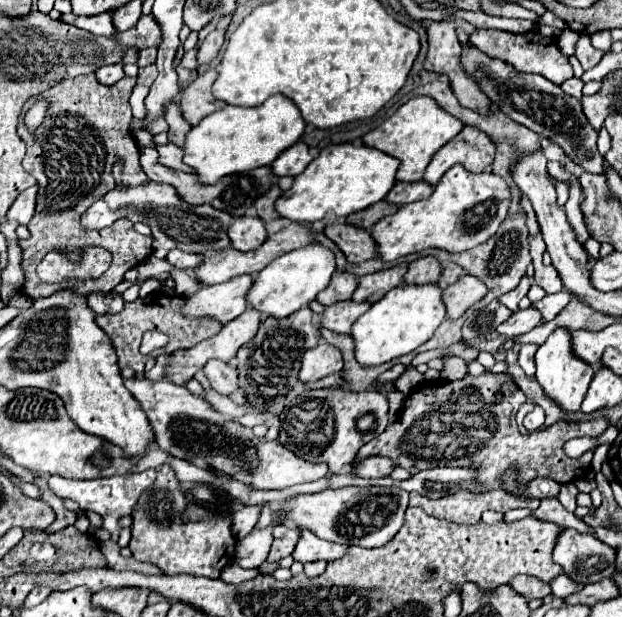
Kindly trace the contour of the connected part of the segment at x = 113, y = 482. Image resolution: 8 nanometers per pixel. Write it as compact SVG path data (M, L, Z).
M148 468L144 472L136 474L124 474L124 476L110 476L110 478L94 478L94 480L68 480L62 476L48 476L48 486L58 498L72 498L78 502L82 510L92 510L98 512L104 518L104 528L110 532L112 542L118 542L122 526L118 524L118 518L124 514L132 514L138 498L142 496L144 490L148 490L156 480L156 470Z

